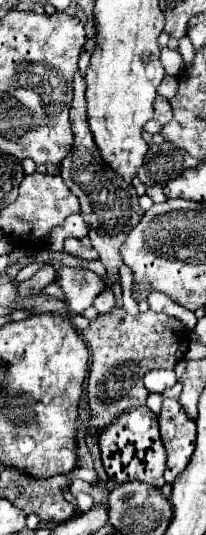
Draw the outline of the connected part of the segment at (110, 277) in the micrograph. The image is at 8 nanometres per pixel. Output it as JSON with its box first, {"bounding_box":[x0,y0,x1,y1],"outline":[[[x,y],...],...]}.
{"bounding_box":[61,74,143,282],"outline":[[[81,74],[75,76],[75,98],[71,104],[71,128],[75,136],[75,144],[71,154],[61,162],[61,178],[69,186],[69,190],[79,198],[81,202],[81,216],[89,226],[89,238],[93,248],[99,252],[99,260],[103,262],[107,270],[105,282],[119,282],[119,266],[123,264],[119,248],[123,246],[129,232],[135,228],[135,224],[143,218],[143,210],[139,206],[139,196],[131,184],[127,184],[107,162],[101,158],[97,144],[93,140],[93,134],[87,124],[85,116],[85,82]]]}

